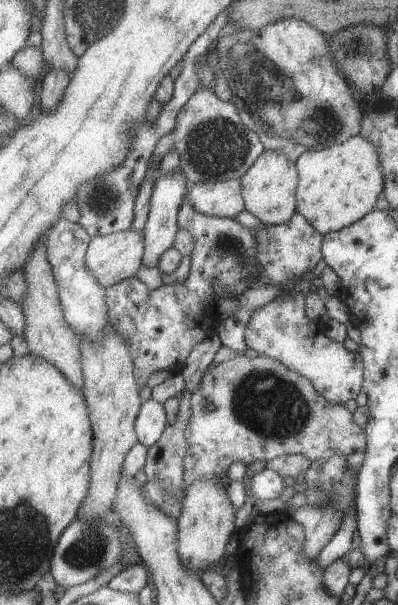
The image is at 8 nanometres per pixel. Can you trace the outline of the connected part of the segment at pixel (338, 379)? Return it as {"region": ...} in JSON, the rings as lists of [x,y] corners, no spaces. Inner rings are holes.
{"region":[[[289,293],[252,315],[245,329],[245,342],[260,355],[278,360],[307,377],[329,402],[345,405],[363,390],[363,359],[359,352],[350,352],[343,343],[328,339],[325,330],[325,323],[312,321],[305,314],[305,295]]]}

